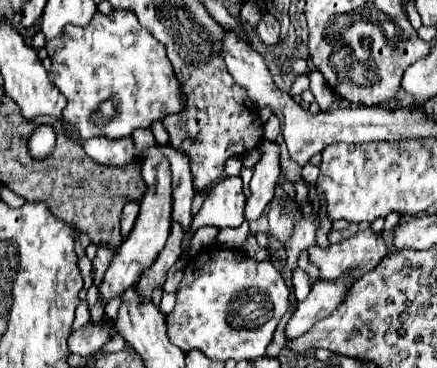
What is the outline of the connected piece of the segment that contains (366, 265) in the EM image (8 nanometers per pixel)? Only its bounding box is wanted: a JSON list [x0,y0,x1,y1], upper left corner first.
[307,228,389,290]

